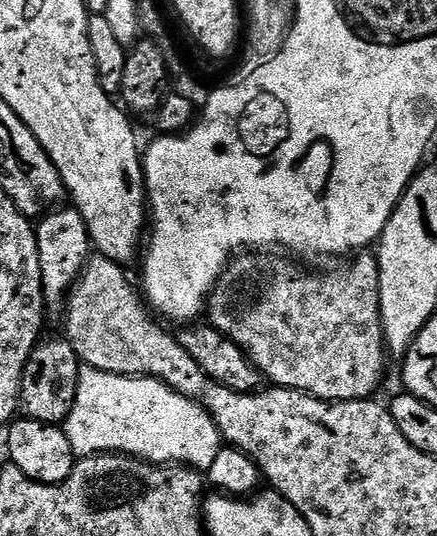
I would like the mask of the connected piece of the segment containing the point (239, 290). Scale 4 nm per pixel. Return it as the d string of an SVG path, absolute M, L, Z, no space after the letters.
M246 252L235 257L209 296L209 325L236 343L263 377L274 381L271 383L275 387L311 394L322 402L361 402L369 399L373 395L370 393L382 382L388 359L380 316L377 257L370 252L355 253L349 260L343 261L346 262L343 266L327 274L301 270L289 260L294 261L274 252Z

